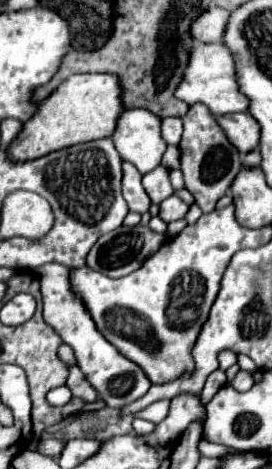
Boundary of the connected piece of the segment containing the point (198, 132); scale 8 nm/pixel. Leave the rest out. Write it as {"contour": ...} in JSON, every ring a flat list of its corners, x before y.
{"contour":[[195,104,189,108,183,118,183,138,179,142,181,148,181,172,185,180,185,188,193,194,195,204,203,210,203,214,215,210,215,202,229,190,233,178,241,168,239,152,225,138,223,130,217,126,215,116,203,106]]}

